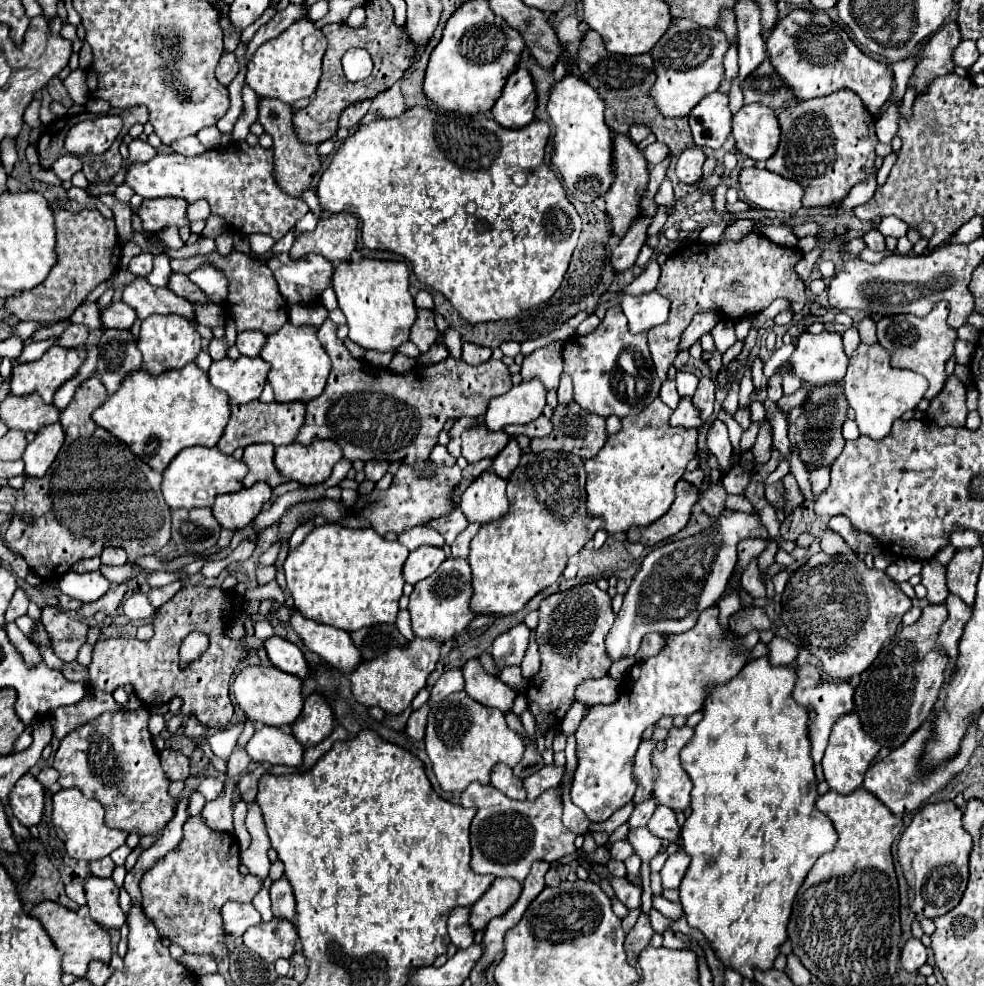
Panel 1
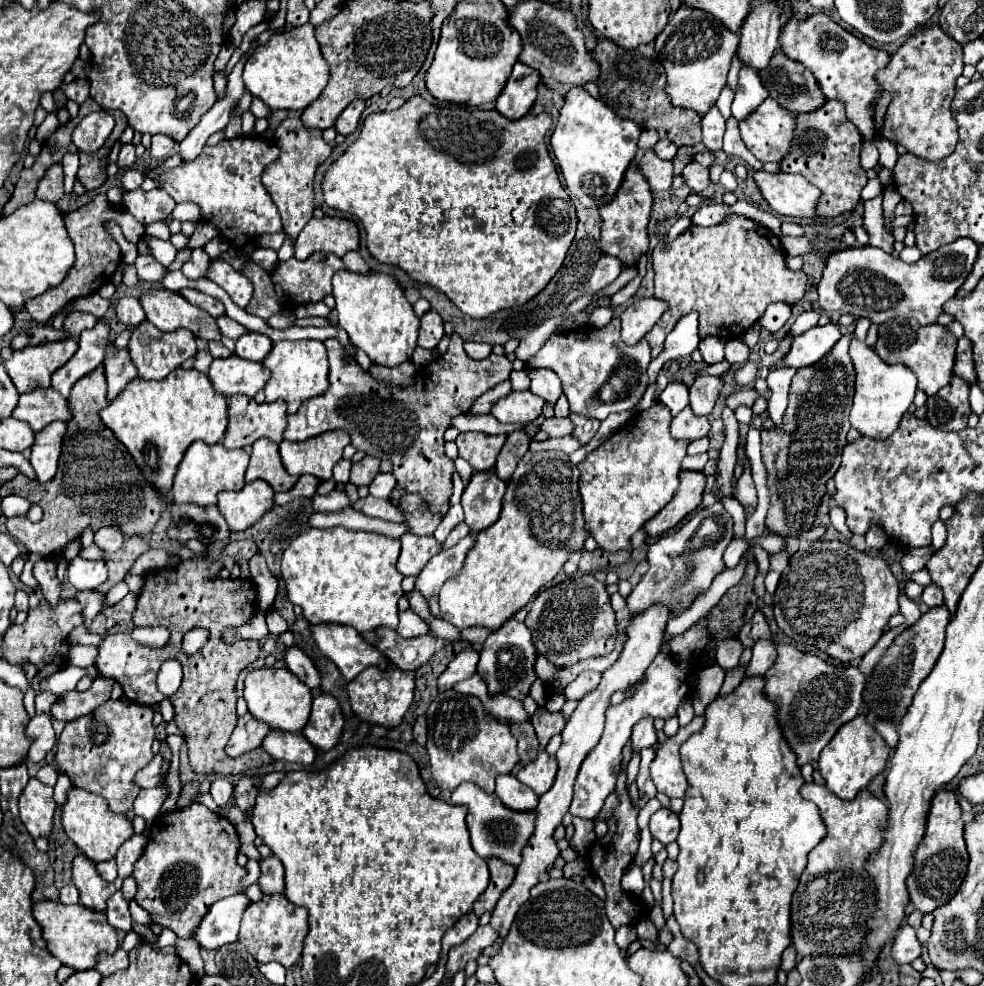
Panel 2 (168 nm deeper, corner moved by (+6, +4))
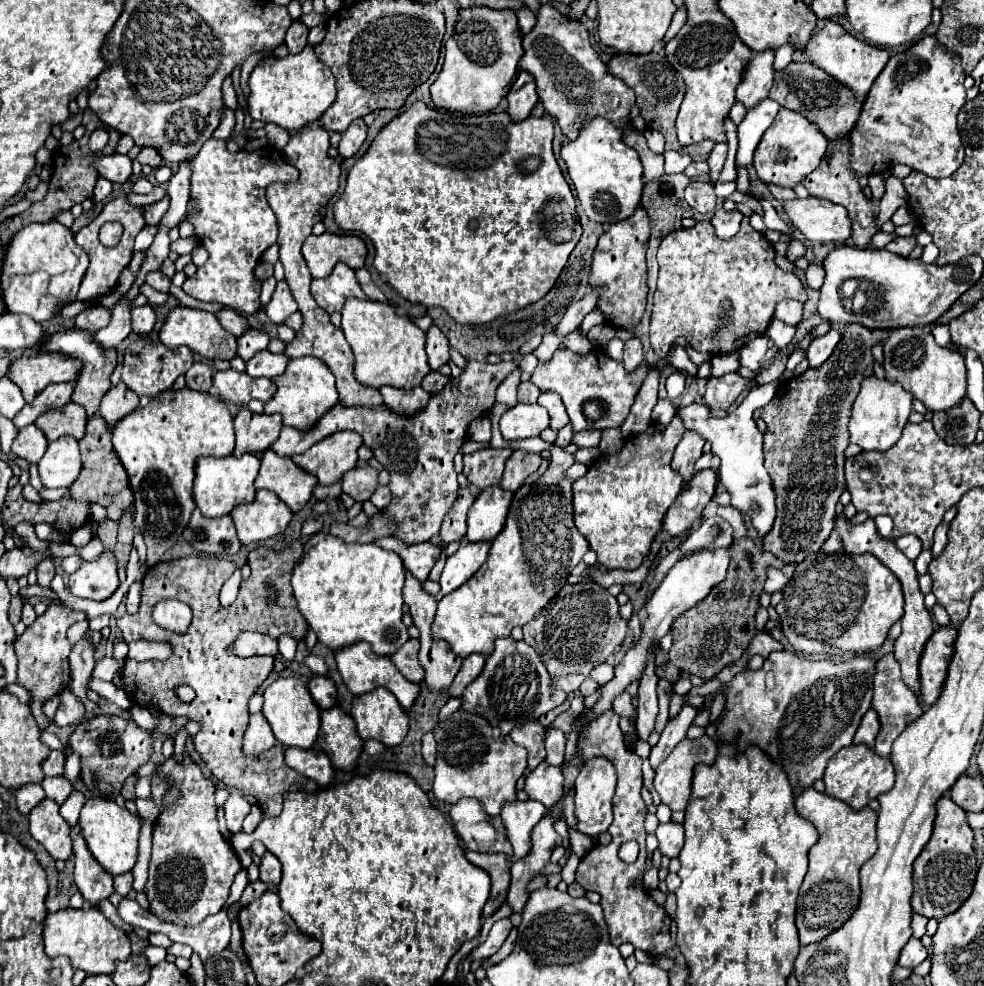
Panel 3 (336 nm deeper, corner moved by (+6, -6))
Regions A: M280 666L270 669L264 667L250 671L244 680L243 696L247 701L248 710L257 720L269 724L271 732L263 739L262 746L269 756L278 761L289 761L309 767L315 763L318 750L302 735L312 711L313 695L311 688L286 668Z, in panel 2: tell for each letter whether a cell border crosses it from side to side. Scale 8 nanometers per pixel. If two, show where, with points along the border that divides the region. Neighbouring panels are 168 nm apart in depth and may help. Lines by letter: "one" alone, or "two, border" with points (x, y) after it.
A: two, border (271, 728), (278, 728), (286, 732), (301, 732)

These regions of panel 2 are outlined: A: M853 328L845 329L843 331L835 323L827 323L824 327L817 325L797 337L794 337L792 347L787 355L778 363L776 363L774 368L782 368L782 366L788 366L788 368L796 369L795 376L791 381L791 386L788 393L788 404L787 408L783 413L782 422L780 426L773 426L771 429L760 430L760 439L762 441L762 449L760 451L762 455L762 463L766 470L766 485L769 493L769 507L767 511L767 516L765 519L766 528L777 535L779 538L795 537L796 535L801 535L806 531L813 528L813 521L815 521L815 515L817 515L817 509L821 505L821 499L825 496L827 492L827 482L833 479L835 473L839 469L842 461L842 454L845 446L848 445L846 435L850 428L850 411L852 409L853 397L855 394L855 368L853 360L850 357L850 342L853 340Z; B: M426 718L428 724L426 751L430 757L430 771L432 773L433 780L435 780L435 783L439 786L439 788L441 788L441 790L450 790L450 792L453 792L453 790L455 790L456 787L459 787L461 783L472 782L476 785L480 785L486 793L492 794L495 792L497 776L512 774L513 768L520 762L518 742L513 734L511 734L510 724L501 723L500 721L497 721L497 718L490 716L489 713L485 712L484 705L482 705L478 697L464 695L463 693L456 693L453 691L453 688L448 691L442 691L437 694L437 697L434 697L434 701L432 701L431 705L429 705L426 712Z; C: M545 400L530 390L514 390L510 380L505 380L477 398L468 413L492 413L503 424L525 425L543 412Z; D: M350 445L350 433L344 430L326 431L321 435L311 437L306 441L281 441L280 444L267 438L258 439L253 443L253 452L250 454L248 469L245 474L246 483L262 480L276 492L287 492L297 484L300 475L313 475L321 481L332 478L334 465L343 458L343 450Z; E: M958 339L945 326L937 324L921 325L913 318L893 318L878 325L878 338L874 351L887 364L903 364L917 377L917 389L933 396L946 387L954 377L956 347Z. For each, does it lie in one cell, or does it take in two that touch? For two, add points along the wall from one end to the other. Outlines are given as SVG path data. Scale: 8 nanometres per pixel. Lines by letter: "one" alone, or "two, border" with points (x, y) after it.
A: two, border (843, 331), (834, 345), (816, 363), (800, 367), (796, 370)
B: one
C: two, border (513, 390), (502, 396), (489, 409), (490, 412)
D: two, border (280, 444), (278, 452), (281, 463), (289, 473), (298, 476)
E: one

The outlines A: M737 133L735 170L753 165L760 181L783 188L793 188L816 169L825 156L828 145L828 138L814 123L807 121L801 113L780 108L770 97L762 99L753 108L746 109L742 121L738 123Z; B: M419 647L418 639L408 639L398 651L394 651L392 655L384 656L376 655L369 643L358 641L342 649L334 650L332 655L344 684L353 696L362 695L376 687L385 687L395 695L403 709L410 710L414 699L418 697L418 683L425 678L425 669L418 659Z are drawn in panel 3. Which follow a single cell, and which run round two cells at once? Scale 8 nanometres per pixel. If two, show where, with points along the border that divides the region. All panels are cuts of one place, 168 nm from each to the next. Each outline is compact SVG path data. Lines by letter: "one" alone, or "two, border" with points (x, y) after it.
A: two, border (779, 107), (772, 123), (760, 136), (754, 148), (752, 164)
B: two, border (389, 656), (388, 658), (404, 677), (408, 681), (417, 684)

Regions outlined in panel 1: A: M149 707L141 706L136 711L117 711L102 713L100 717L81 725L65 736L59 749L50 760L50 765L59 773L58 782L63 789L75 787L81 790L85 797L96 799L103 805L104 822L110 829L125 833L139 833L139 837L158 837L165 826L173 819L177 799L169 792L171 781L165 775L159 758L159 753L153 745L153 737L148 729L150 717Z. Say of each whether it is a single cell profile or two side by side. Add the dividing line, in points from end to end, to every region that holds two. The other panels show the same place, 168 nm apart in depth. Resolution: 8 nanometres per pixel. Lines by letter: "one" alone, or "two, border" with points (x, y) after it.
A: one

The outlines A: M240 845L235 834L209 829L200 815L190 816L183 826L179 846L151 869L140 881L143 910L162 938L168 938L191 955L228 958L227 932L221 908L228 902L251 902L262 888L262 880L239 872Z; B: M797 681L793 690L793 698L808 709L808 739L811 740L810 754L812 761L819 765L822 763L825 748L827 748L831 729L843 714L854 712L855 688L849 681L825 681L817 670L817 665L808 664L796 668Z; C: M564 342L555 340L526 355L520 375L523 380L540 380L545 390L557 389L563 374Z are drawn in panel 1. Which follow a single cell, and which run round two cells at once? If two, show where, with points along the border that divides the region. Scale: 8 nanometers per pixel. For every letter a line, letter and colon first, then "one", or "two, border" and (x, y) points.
A: one
B: one
C: one

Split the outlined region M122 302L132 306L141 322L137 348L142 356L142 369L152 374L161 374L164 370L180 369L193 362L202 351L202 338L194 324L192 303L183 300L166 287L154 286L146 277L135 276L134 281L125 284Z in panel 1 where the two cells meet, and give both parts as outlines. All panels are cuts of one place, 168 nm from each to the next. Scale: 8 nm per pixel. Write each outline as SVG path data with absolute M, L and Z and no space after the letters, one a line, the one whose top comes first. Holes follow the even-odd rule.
M135 276L134 281L125 284L122 302L132 306L139 320L145 320L150 315L168 313L185 317L194 322L192 303L183 300L166 287L154 286L146 277Z
M177 314L150 315L142 320L140 331L136 337L137 348L142 356L142 369L148 373L161 374L164 370L185 367L202 351L202 338L197 333L196 324Z

